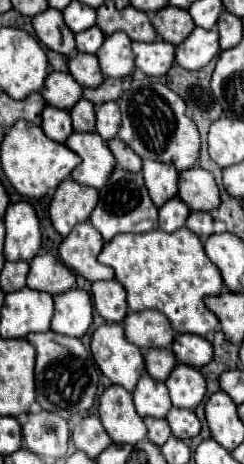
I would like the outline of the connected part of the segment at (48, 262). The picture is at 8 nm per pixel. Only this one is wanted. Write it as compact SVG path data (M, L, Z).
M39 253L31 261L27 285L37 291L59 295L75 287L75 273L65 267L57 257L49 253Z

